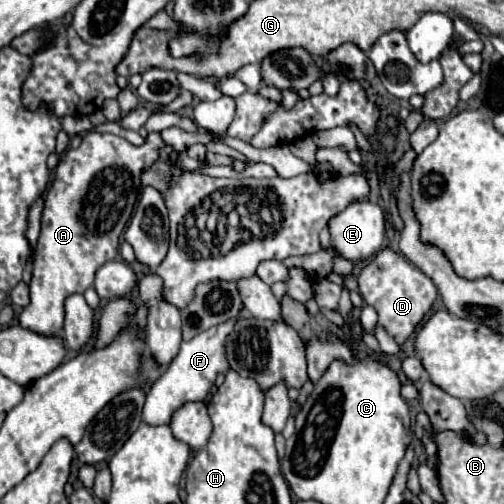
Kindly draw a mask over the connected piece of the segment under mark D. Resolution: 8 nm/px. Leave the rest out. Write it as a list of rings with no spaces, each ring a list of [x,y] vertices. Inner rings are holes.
[[[390,247],[374,255],[374,259],[360,271],[358,287],[364,303],[372,305],[378,311],[378,323],[402,345],[430,311],[432,303],[438,297],[438,289],[416,265],[406,261],[402,255]]]

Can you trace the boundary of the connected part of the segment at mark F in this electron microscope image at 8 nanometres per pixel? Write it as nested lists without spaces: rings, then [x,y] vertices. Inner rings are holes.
[[[230,319],[230,323],[210,327],[202,333],[198,333],[196,337],[192,337],[190,341],[182,341],[178,355],[172,359],[168,369],[148,391],[148,399],[146,399],[144,415],[142,415],[142,419],[146,423],[150,423],[150,425],[170,423],[172,413],[180,405],[184,405],[188,401],[204,401],[208,397],[218,373],[224,373],[230,369],[230,365],[226,363],[226,339],[228,339],[230,331],[234,329],[234,323],[238,323],[238,319]]]

